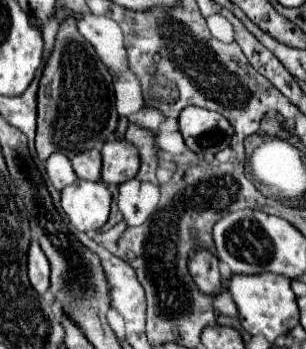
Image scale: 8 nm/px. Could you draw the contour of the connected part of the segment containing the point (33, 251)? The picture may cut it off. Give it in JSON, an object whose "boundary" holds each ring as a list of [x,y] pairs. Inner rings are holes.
{"boundary":[[[36,239],[28,249],[28,277],[38,295],[44,295],[50,287],[50,265]]]}

